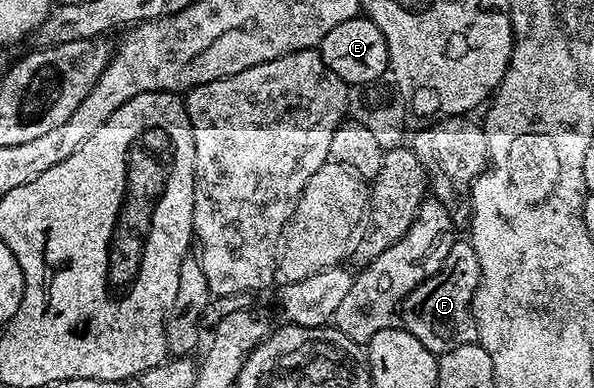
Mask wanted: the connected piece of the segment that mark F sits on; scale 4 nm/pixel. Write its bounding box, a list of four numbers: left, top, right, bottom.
[399,241,480,357]

